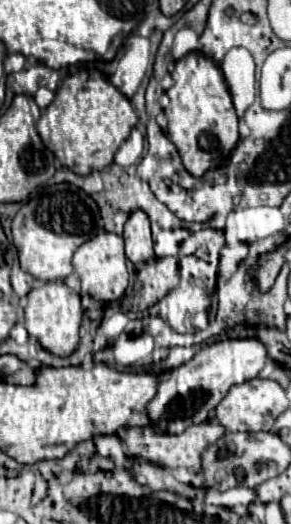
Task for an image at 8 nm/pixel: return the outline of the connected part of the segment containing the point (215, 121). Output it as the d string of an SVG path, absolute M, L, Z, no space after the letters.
M189 53L179 59L171 77L173 87L160 98L162 110L169 119L167 135L175 143L185 169L191 175L201 177L205 171L223 165L227 155L237 145L237 113L231 103L227 83L223 79L223 71L215 61L211 61L203 53Z

